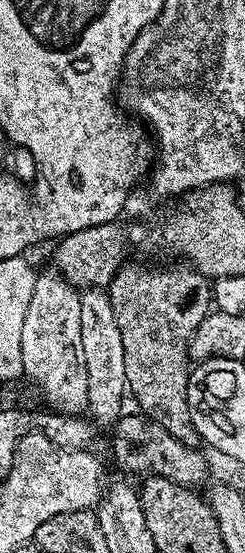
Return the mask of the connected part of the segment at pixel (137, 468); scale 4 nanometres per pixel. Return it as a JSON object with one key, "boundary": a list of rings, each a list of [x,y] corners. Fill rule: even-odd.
{"boundary":[[[123,414],[112,427],[114,433],[114,459],[124,469],[141,475],[172,479],[178,485],[198,487],[208,475],[205,459],[193,446],[180,443],[164,427],[143,414]]]}

